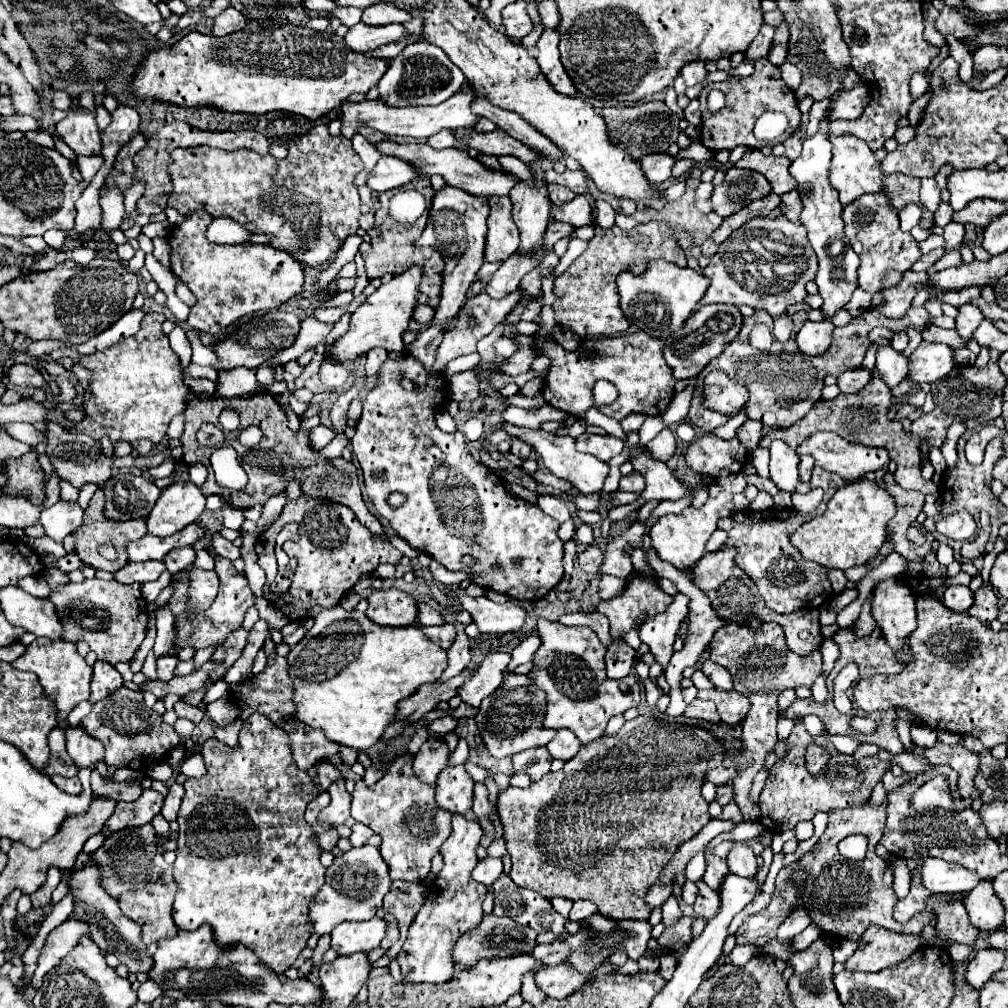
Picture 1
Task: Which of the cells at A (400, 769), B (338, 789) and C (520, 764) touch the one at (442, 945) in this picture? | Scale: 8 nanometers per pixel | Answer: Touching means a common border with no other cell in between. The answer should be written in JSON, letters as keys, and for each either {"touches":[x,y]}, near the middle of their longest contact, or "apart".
{"A":{"touches":[449,834]},"B":"apart","C":"apart"}

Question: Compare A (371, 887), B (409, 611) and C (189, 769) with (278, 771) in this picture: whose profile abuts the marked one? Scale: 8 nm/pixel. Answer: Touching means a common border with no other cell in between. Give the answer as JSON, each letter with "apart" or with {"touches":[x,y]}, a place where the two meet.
{"A":{"touches":[312,899]},"B":"apart","C":{"touches":[204,764]}}

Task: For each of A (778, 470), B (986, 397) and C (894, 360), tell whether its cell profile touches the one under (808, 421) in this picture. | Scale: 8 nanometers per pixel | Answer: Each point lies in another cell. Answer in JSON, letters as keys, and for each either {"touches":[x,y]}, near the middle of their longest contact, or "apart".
{"A":{"touches":[788,445]},"B":{"touches":[919,436]},"C":{"touches":[881,378]}}

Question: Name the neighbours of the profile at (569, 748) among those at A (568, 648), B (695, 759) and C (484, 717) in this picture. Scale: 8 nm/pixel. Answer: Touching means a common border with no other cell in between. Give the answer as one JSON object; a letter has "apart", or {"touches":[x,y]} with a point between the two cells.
{"A":{"touches":[573,733]},"B":{"touches":[574,755]},"C":{"touches":[550,739]}}

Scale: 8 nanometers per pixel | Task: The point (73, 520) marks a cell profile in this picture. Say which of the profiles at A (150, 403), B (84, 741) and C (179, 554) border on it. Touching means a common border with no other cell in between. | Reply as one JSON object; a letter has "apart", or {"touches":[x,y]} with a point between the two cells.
{"A":"apart","B":"apart","C":"apart"}

